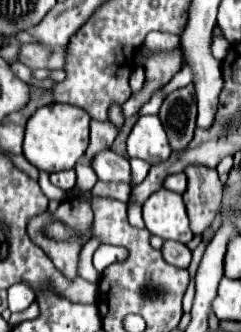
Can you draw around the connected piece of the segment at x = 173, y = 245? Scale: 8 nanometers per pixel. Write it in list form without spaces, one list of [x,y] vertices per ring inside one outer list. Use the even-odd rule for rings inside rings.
[[[164,242],[162,246],[162,256],[168,264],[172,266],[178,266],[178,268],[188,268],[190,264],[190,250],[186,244],[178,244],[178,242]]]

